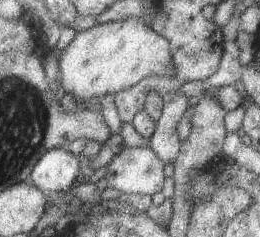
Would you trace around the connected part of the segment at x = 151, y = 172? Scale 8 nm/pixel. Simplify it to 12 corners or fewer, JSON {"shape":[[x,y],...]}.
{"shape":[[149,145],[125,147],[104,176],[111,194],[156,194],[165,163]]}

